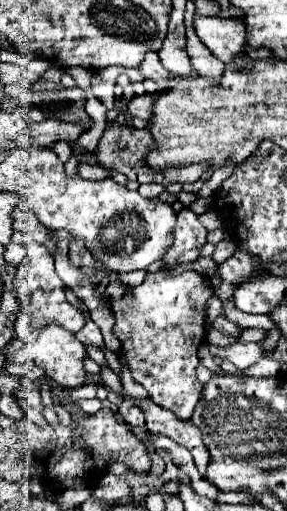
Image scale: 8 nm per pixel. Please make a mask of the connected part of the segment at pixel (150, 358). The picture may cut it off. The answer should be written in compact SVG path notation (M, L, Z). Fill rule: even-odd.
M184 207L178 213L172 247L166 249L162 257L164 267L156 273L148 273L142 285L130 289L130 295L124 295L110 307L116 317L112 331L120 339L124 361L128 363L134 381L148 391L156 405L172 411L184 421L192 417L202 391L202 383L196 377L196 351L206 333L206 301L212 297L212 283L196 271L184 271L180 275L172 275L168 271L178 267L178 257L182 253L202 247L206 243L206 235L208 231L198 221L198 215Z

